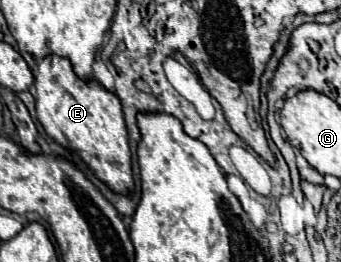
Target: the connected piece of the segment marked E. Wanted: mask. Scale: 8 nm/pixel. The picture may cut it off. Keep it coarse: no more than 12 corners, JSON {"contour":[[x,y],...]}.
{"contour":[[57,54],[37,120],[115,192],[133,190],[117,94]]}

